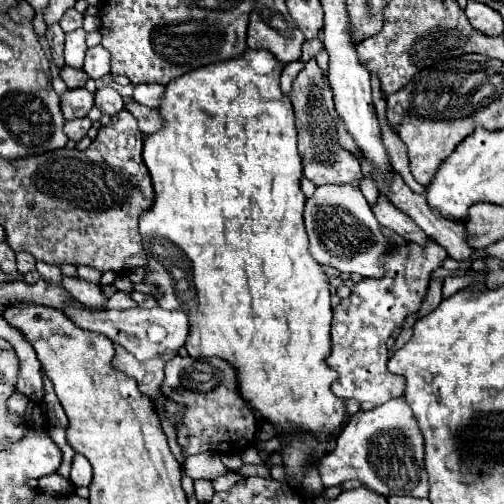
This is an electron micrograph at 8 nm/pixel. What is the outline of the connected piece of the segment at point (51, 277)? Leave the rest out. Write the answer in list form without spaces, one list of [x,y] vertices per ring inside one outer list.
[[[37,262],[37,272],[41,274],[43,280],[49,280],[53,284],[61,282],[61,270],[53,264],[45,264],[45,262]]]

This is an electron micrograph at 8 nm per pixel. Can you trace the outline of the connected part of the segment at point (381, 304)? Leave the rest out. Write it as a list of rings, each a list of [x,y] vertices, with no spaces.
[[[431,238],[427,240],[427,244],[401,244],[395,246],[395,252],[383,256],[383,268],[387,268],[387,276],[383,276],[381,280],[367,280],[363,278],[361,282],[357,282],[349,294],[347,300],[341,300],[339,306],[333,308],[333,324],[331,324],[331,354],[327,356],[327,364],[339,374],[339,378],[331,384],[333,394],[335,396],[347,396],[347,398],[355,398],[359,402],[371,402],[375,406],[385,404],[391,398],[399,398],[405,390],[405,380],[403,376],[391,374],[387,370],[387,340],[391,336],[391,332],[395,328],[401,328],[405,318],[409,314],[415,314],[421,308],[421,302],[425,298],[429,280],[433,270],[437,270],[441,266],[441,262],[447,258],[447,252],[443,252],[443,248],[439,244],[435,244]]]

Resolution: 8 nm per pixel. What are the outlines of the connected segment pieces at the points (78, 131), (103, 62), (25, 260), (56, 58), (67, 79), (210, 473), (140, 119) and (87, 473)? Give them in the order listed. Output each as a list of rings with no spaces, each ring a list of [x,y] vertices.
[[[77,118],[77,120],[69,120],[65,122],[65,134],[69,136],[69,140],[73,142],[79,142],[87,130],[91,128],[91,120],[89,118]]]
[[[103,46],[89,48],[89,50],[87,50],[87,56],[85,56],[83,70],[85,70],[93,80],[107,76],[107,74],[111,72],[111,70],[109,70],[109,52],[107,52]]]
[[[19,252],[17,254],[17,270],[21,274],[27,274],[35,268],[35,258],[29,254],[29,252]]]
[[[53,24],[47,28],[47,34],[45,34],[49,46],[51,46],[51,56],[53,56],[53,62],[57,64],[57,68],[63,68],[65,62],[63,62],[63,42],[65,42],[65,32],[61,30],[59,24]]]
[[[65,66],[65,68],[61,70],[61,78],[63,78],[63,82],[67,84],[67,88],[81,88],[81,86],[85,86],[85,82],[89,80],[89,76],[87,76],[83,70],[69,68],[69,66]]]
[[[195,454],[195,456],[189,456],[183,464],[183,470],[189,478],[193,480],[215,480],[219,476],[225,476],[233,470],[229,470],[227,466],[223,466],[223,462],[219,460],[217,454]]]
[[[129,100],[129,102],[125,104],[125,110],[135,116],[139,130],[141,130],[145,136],[149,136],[151,132],[157,132],[157,130],[161,128],[161,124],[163,124],[163,118],[159,116],[157,110],[147,108],[147,106],[143,106],[143,104],[135,102],[135,100]]]
[[[75,454],[73,456],[73,468],[71,468],[71,482],[75,486],[89,486],[91,484],[91,464],[85,456]]]

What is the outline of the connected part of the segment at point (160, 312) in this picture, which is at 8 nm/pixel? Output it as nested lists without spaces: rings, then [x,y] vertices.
[[[159,306],[147,310],[147,308],[129,308],[129,310],[101,310],[101,312],[85,312],[79,308],[65,308],[65,314],[83,330],[99,332],[107,336],[111,342],[119,342],[129,354],[133,354],[137,360],[147,360],[147,358],[161,358],[161,360],[171,360],[177,350],[185,344],[189,326],[187,326],[187,316],[179,310],[167,312]]]

